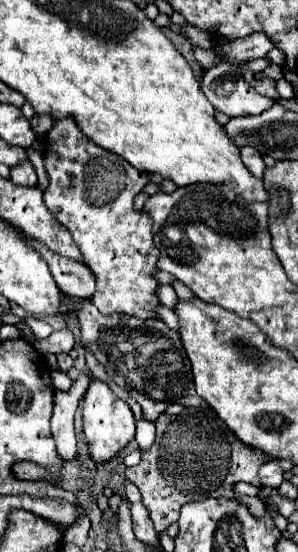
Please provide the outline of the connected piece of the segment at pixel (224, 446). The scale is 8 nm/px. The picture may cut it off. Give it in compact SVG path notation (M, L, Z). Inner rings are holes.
M189 408L185 412L181 412L179 416L165 416L161 414L155 422L157 426L157 438L155 438L155 444L151 446L151 450L143 452L143 460L141 464L133 466L133 468L127 468L125 476L129 482L133 482L141 496L143 496L143 504L145 508L149 510L151 514L151 520L155 524L155 530L161 532L161 530L167 530L169 524L177 522L179 518L179 508L185 504L185 502L195 502L195 500L203 500L203 498L237 498L241 500L251 512L253 516L263 516L265 514L265 506L261 504L259 498L247 498L247 496L239 496L233 492L233 484L235 482L249 482L253 486L261 486L259 482L259 468L269 460L263 452L243 444L225 424L223 420L213 412L213 408Z

